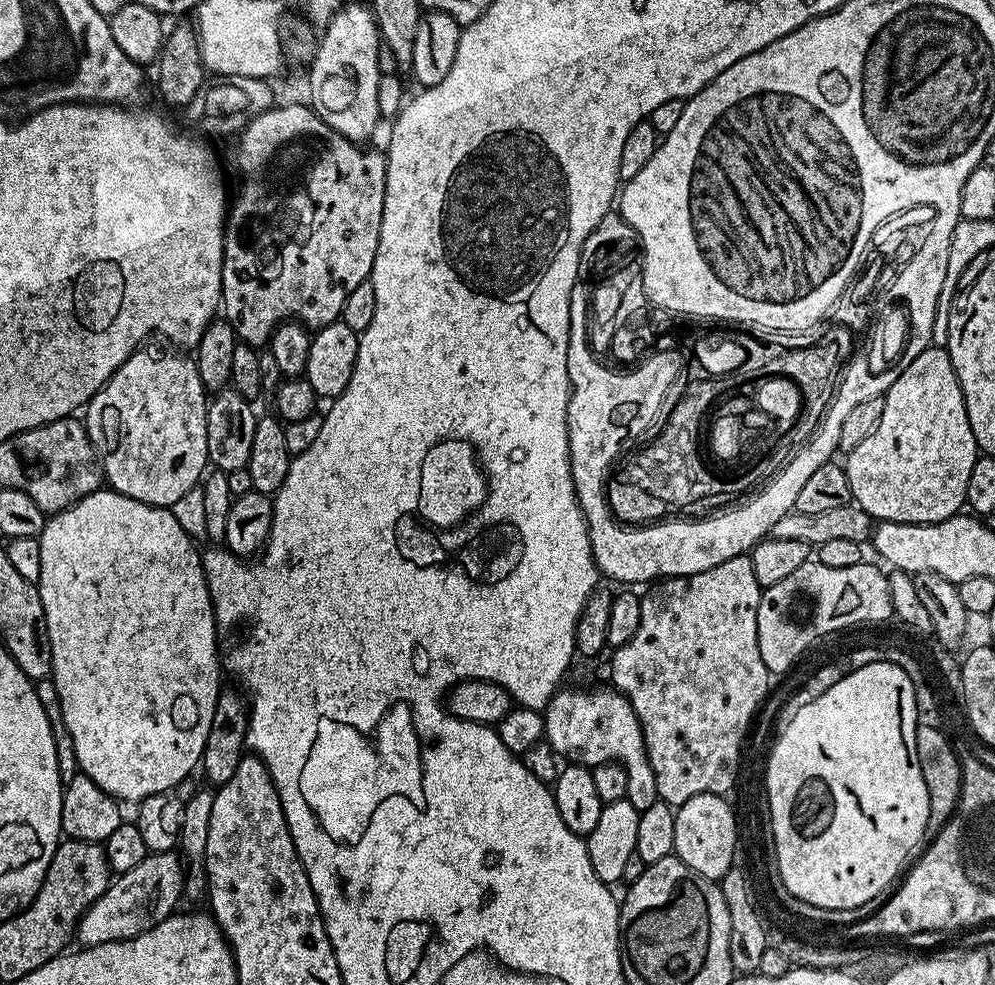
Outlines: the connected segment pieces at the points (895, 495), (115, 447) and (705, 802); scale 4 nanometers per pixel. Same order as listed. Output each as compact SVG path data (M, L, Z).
M929 347L909 365L900 368L898 378L883 393L885 406L872 433L864 438L843 465L856 507L873 521L903 524L937 524L957 515L965 507L970 470L978 458L976 439L970 430L966 402L947 348Z
M164 348L136 349L116 373L95 392L86 405L86 427L90 442L100 453L104 465L104 479L114 492L134 498L143 504L171 509L190 489L197 487L209 467L206 446L206 414L209 393L196 369L195 359L188 360L179 351L167 352Z
M714 792L698 794L679 805L674 818L674 854L699 876L717 882L733 868L732 859L738 856L736 814L733 805L724 800L727 799L723 795Z

